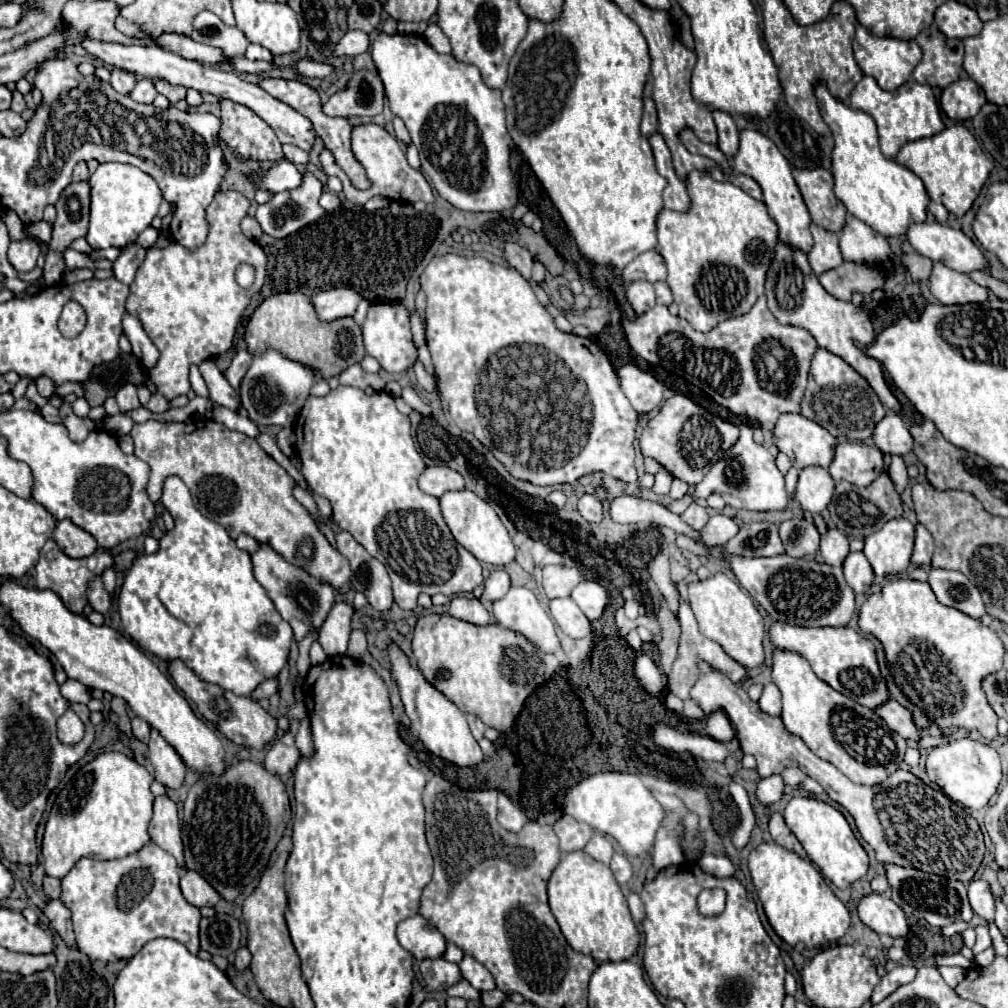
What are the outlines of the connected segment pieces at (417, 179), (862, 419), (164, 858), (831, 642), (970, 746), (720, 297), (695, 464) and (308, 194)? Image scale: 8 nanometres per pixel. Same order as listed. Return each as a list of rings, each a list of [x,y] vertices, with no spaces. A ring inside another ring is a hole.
[[[357,124],[357,126],[353,126],[353,132],[351,132],[351,152],[357,158],[357,162],[365,168],[365,174],[367,174],[367,178],[371,182],[369,190],[359,190],[359,188],[355,188],[351,184],[349,176],[335,162],[335,156],[333,156],[333,152],[329,148],[321,150],[319,160],[321,160],[321,168],[323,168],[325,174],[341,178],[341,182],[343,182],[343,194],[353,204],[365,204],[373,196],[385,196],[389,200],[411,202],[411,204],[417,202],[417,200],[423,200],[427,204],[435,202],[435,194],[433,194],[431,184],[425,180],[425,176],[419,170],[413,170],[407,164],[405,150],[401,148],[401,142],[397,138],[393,138],[383,126],[379,126],[379,124]]]
[[[817,348],[811,360],[809,384],[801,400],[801,414],[821,424],[835,438],[847,438],[853,442],[871,438],[875,424],[887,414],[887,410],[869,382],[855,368],[851,368],[841,356],[831,354],[825,348]]]
[[[151,840],[127,858],[81,858],[61,880],[61,900],[73,912],[79,950],[93,960],[115,962],[135,956],[149,940],[173,938],[197,954],[201,912],[181,894],[179,880],[185,872],[187,866],[179,866],[169,852]]]
[[[773,622],[771,624],[771,642],[777,648],[785,648],[785,650],[797,652],[803,658],[807,658],[813,672],[821,680],[825,680],[831,688],[849,696],[851,700],[857,700],[859,704],[863,704],[867,708],[877,708],[891,700],[887,682],[879,670],[875,644],[849,626],[803,628],[803,626],[789,626],[789,624],[781,624],[781,622]]]
[[[973,738],[951,740],[945,746],[937,746],[927,756],[927,776],[935,782],[951,800],[961,804],[964,810],[984,826],[984,816],[991,798],[997,798],[997,788],[1003,777],[1001,758],[997,750]]]
[[[701,170],[689,172],[685,180],[691,204],[683,212],[663,208],[657,214],[657,246],[655,250],[667,264],[667,284],[673,300],[679,304],[679,316],[685,318],[699,332],[709,332],[721,320],[747,312],[757,296],[763,294],[765,272],[773,258],[773,244],[777,242],[777,226],[767,214],[767,206],[731,182],[717,182]]]
[[[673,394],[665,400],[663,408],[655,418],[647,422],[641,434],[641,452],[643,456],[655,458],[663,468],[667,468],[675,478],[685,480],[687,484],[699,484],[711,466],[721,460],[721,456],[739,440],[739,426],[713,416],[693,400],[683,394]]]
[[[303,172],[303,178],[301,178],[301,186],[297,186],[295,190],[285,190],[285,192],[279,192],[279,194],[273,194],[269,202],[257,206],[257,222],[261,224],[261,230],[273,238],[285,238],[293,232],[297,232],[299,228],[307,226],[307,224],[313,224],[317,222],[325,210],[319,206],[319,198],[323,194],[323,184],[315,178],[313,172]]]

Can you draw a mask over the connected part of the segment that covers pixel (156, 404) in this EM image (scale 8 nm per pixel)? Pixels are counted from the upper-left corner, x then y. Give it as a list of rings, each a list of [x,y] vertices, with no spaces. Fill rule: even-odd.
[[[155,392],[155,394],[151,396],[151,400],[145,404],[145,408],[151,410],[151,412],[157,412],[157,414],[163,414],[163,412],[169,408],[169,402],[167,402],[159,392]]]

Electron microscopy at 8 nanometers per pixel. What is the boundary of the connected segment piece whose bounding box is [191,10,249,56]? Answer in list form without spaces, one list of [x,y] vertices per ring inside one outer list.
[[[209,10],[195,16],[191,38],[195,42],[225,48],[225,52],[229,52],[229,56],[243,56],[245,48],[249,44],[249,40],[245,38],[245,34],[239,28],[227,26],[217,14],[213,14]]]

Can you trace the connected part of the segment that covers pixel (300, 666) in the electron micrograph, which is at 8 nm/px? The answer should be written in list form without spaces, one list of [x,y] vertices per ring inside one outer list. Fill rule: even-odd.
[[[313,630],[309,636],[305,636],[305,640],[299,642],[299,660],[297,660],[297,670],[301,674],[301,678],[305,678],[305,672],[309,670],[311,662],[309,662],[309,646],[311,642],[317,640],[317,630]]]

